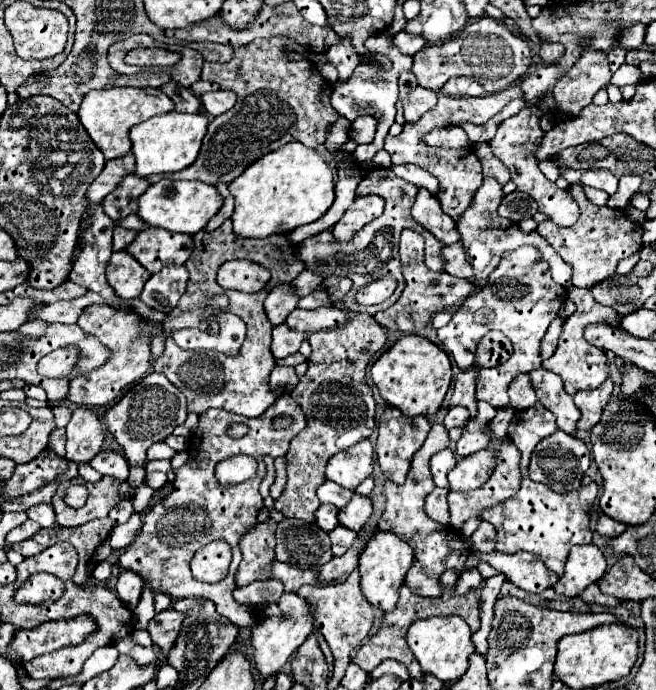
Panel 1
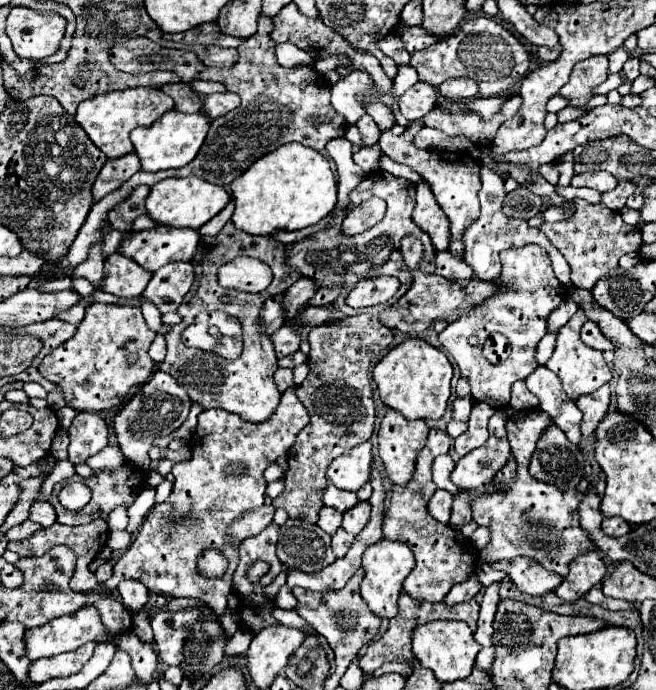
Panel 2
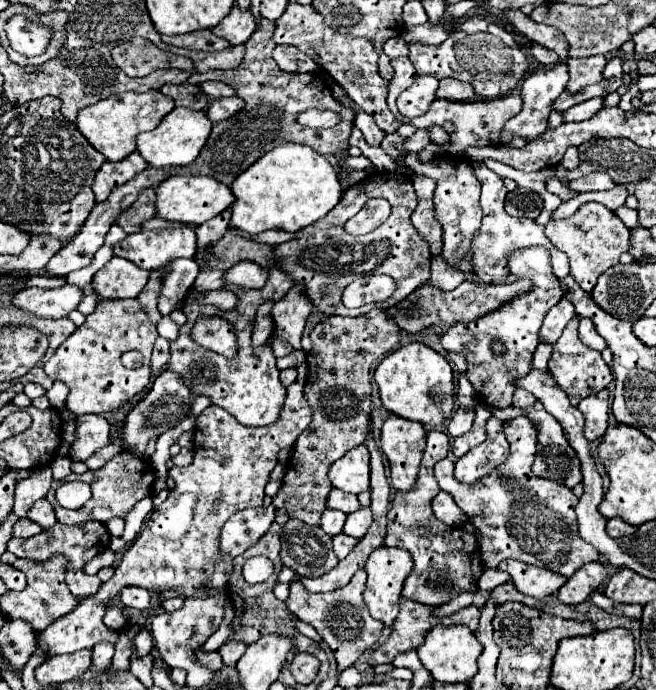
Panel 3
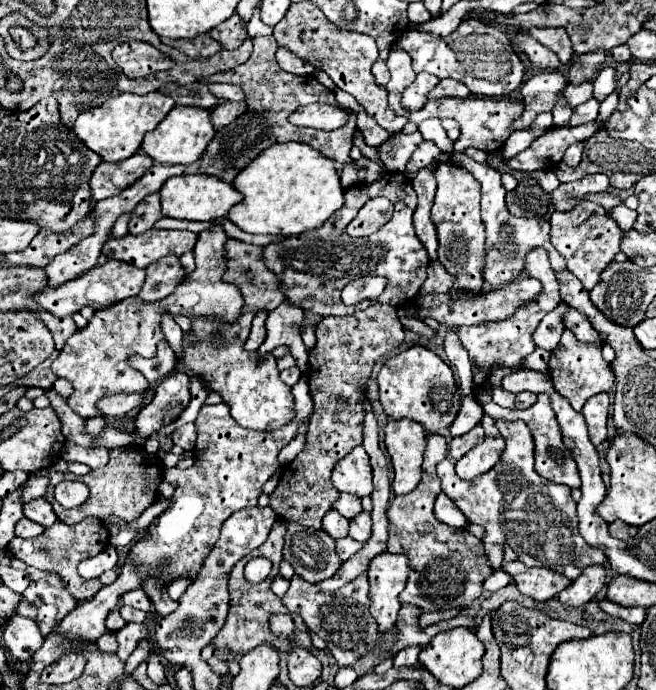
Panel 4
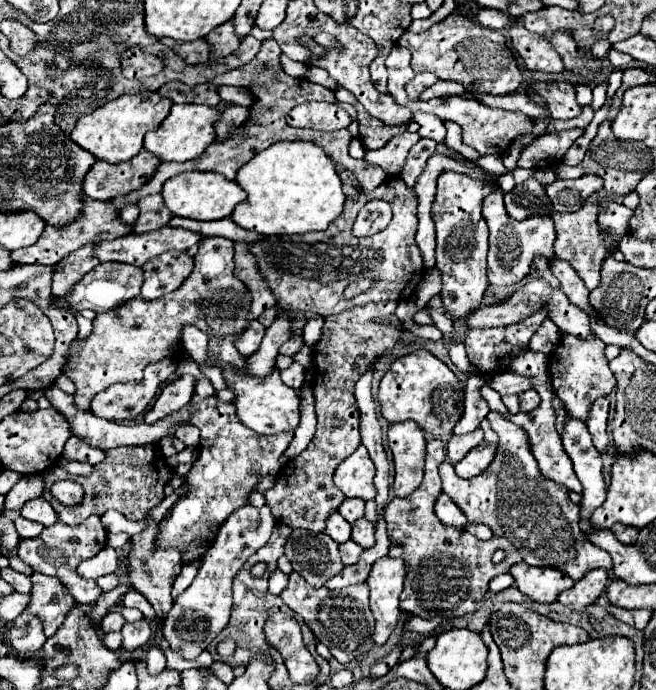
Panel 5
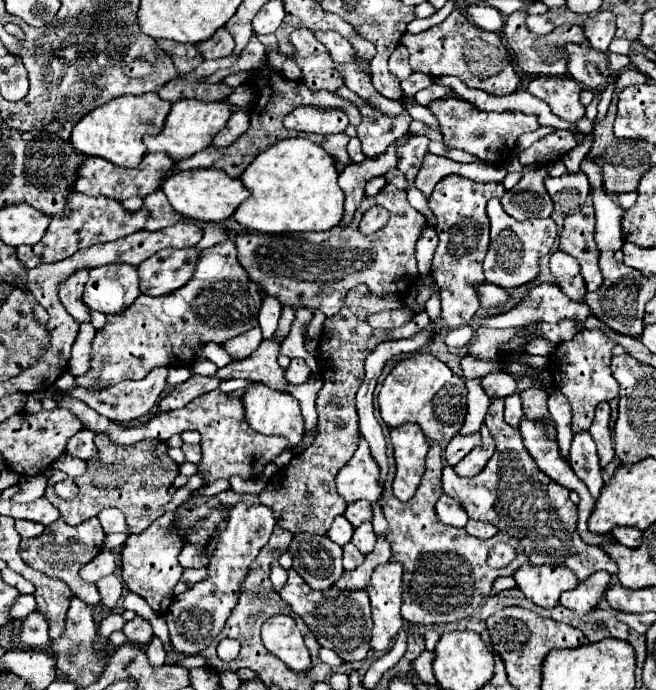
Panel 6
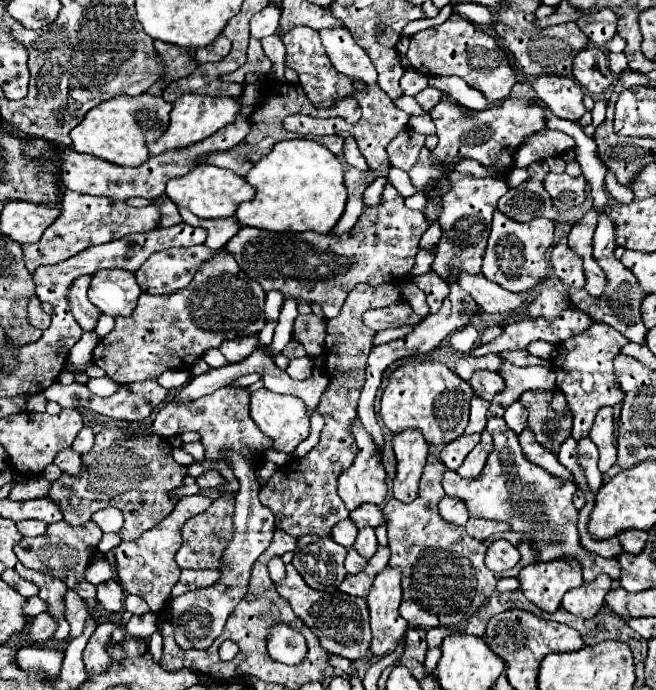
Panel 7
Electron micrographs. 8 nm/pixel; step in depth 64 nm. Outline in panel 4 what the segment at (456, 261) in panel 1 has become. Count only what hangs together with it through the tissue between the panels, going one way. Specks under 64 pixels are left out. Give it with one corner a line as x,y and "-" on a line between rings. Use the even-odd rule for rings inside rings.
438,260
430,262
428,276
426,276
424,284
420,286
420,292
416,294
416,298
426,296
426,294
434,294
434,292
448,292
450,286
452,286
452,276
448,276
448,272
444,272
444,268

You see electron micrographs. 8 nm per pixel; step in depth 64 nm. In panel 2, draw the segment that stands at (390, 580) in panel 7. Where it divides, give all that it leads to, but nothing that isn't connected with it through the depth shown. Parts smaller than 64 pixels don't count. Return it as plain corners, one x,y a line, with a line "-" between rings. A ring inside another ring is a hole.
380,540
378,544
370,546
364,552
362,568
366,572
364,582
362,582
362,598
368,604
368,608
380,616
380,618
394,618
398,612
398,596
402,592
402,582
404,578
412,572
414,568
414,556
412,550
406,544
400,542
390,542
390,540

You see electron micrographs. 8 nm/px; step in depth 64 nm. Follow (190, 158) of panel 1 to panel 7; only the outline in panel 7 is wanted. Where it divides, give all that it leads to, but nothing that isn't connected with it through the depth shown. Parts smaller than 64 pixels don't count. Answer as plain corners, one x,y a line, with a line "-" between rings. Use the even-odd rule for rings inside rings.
196,92
184,94
180,100
174,102
174,110
170,112
170,126
164,132
162,140
148,144
150,154
162,154
168,150
176,150
176,148
186,148
190,144
196,144
208,136
212,136
214,132
218,132
220,128
224,128
226,124
232,124
236,120
240,112
240,102
238,98
228,98
228,96
202,96

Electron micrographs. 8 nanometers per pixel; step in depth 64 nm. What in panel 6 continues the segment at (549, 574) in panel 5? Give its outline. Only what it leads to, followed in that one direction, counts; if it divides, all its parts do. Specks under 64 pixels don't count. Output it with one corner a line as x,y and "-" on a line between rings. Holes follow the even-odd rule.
524,564
514,580
522,594
536,606
554,608
562,592
578,586
576,574
566,566
532,566

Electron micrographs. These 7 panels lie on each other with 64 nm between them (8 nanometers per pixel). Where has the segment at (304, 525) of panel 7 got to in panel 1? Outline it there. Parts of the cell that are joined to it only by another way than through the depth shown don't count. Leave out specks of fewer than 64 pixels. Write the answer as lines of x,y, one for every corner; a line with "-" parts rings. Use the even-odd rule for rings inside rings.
356,314
346,322
346,326
318,330
308,336
312,348
308,372
290,392
302,406
308,426
290,442
290,450
286,454
288,482
282,496
274,502
274,508
286,518
314,522
314,514
320,506
316,488
326,480
324,468
328,460
374,432
374,398
372,388
366,382
366,368
384,352
386,340
388,336
384,328
370,314

